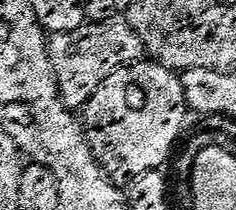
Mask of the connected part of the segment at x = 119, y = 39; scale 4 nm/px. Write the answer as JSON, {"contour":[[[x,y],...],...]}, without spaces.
{"contour":[[[125,18],[109,19],[103,23],[83,23],[80,29],[72,29],[68,33],[50,35],[48,39],[50,53],[50,68],[58,86],[58,96],[62,98],[63,105],[75,113],[85,108],[86,102],[116,73],[116,69],[129,67],[147,58],[144,41],[126,23]]]}

